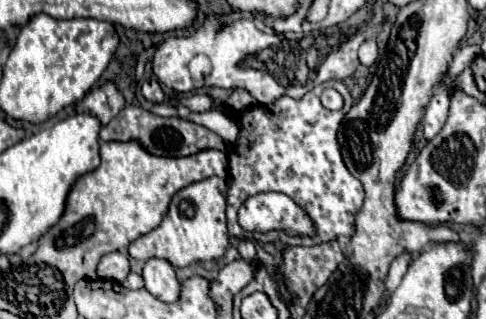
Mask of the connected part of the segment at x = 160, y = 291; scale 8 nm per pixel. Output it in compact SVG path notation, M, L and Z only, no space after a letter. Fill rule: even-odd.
M150 258L144 266L142 278L146 282L146 290L158 300L176 302L176 298L180 298L182 284L170 262L164 262L160 258Z

